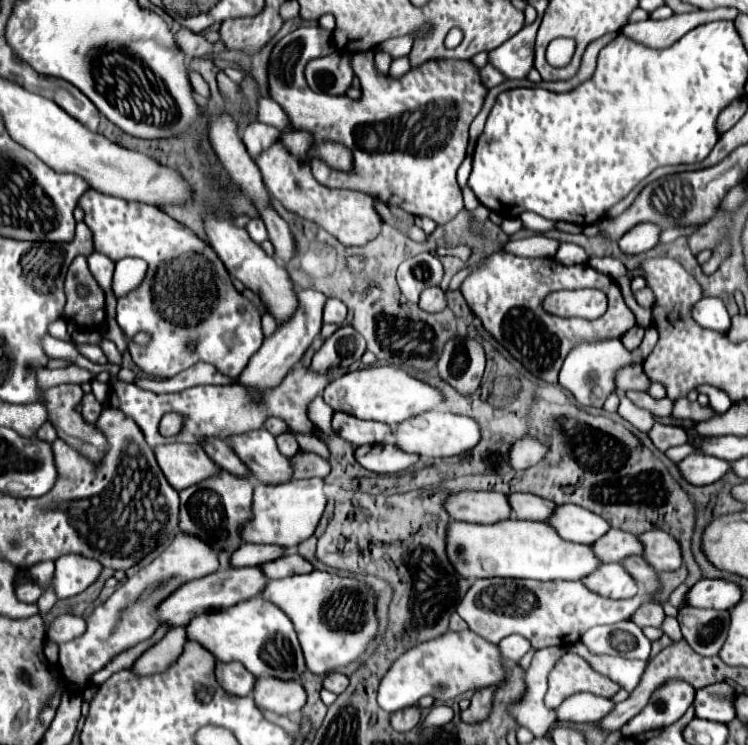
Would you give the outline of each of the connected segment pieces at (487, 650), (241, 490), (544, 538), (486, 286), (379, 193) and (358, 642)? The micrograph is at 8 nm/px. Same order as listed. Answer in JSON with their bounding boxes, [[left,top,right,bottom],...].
[[378,630,504,714],[180,472,254,554],[448,520,602,580],[462,248,636,382],[270,26,486,224],[262,570,378,676]]

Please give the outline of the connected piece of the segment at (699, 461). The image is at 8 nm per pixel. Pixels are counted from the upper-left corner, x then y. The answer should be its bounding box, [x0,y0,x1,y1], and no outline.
[678,452,732,486]

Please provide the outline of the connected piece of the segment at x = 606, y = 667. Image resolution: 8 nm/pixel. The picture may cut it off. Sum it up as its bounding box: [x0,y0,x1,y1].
[568,642,646,692]

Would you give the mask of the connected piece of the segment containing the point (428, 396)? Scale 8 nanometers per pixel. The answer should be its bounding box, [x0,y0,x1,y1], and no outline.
[322,364,450,426]

